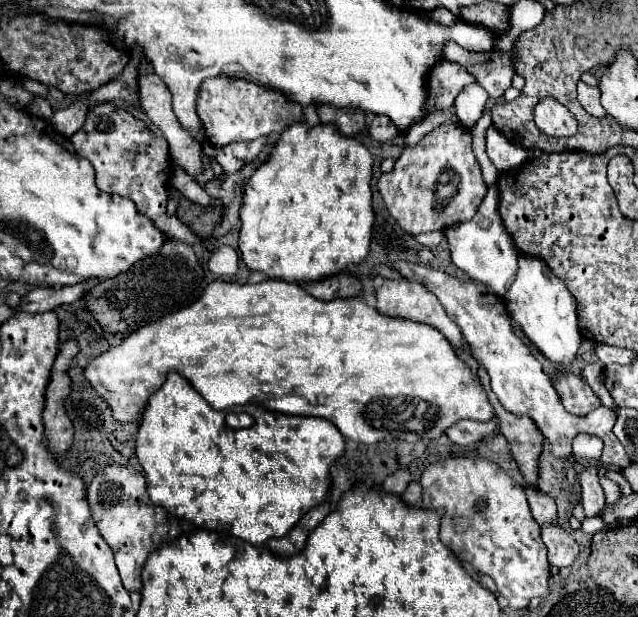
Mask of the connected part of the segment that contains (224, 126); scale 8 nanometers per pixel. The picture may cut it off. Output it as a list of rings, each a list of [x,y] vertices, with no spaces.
[[[207,78],[197,92],[197,116],[213,146],[225,146],[233,140],[263,138],[275,132],[275,90],[239,78]]]

